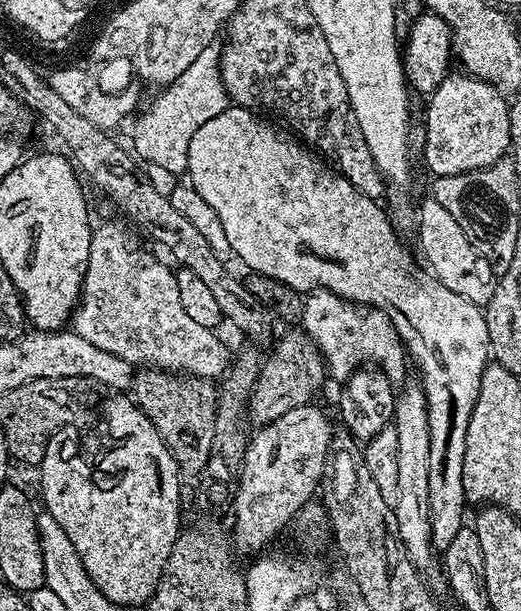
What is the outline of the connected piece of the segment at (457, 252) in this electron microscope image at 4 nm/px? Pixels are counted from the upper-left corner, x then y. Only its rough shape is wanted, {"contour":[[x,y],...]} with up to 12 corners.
{"contour":[[432,197],[417,208],[425,266],[485,308],[496,276]]}

